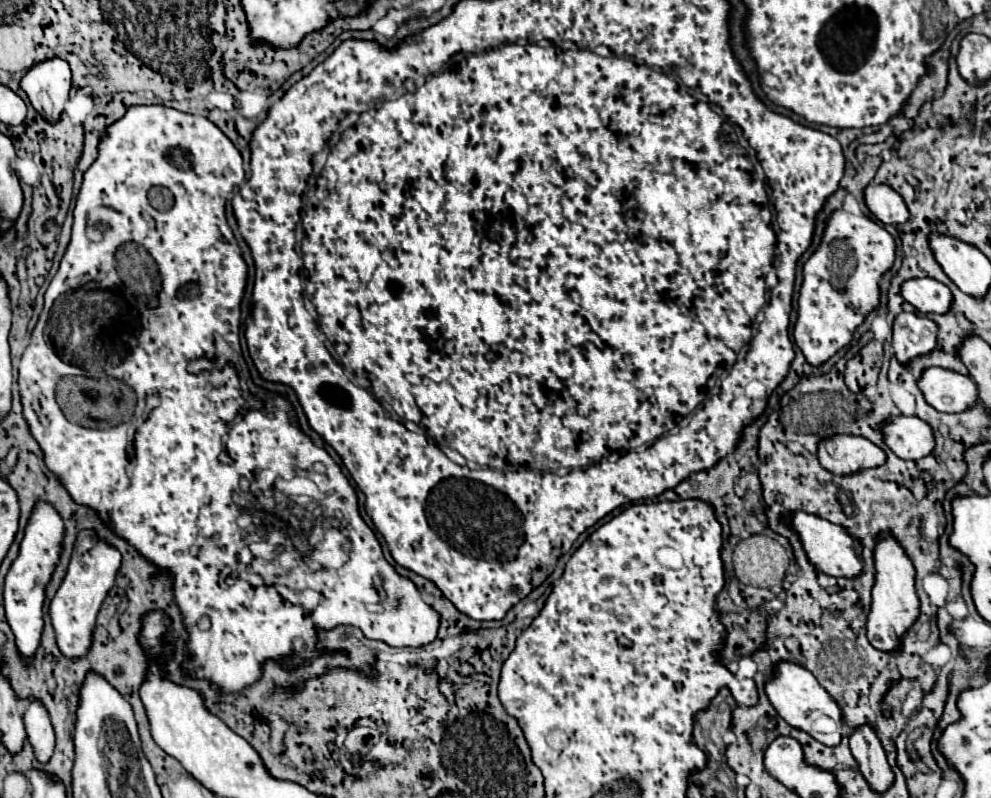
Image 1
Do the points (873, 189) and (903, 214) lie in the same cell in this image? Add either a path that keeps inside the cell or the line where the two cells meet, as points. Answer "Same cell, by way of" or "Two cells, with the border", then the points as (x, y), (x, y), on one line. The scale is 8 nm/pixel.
Same cell, by way of (890, 200)

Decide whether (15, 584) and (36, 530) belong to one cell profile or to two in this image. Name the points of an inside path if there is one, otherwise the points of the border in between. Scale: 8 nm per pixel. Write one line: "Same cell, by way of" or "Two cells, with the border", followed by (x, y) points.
Same cell, by way of (25, 581)

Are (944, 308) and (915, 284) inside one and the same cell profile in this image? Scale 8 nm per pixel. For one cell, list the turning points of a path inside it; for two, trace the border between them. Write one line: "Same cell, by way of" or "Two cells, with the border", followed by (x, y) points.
Same cell, by way of (928, 301)

